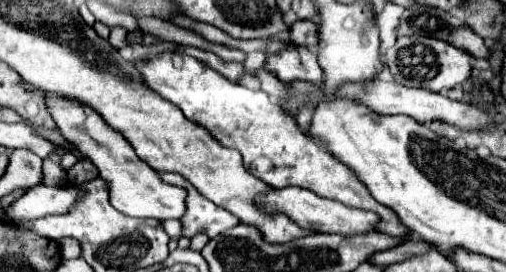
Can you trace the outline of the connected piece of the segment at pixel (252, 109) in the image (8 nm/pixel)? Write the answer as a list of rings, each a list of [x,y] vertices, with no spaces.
[[[165,52],[147,60],[141,68],[141,74],[149,88],[153,88],[161,98],[173,102],[185,118],[207,128],[211,136],[225,148],[239,150],[245,170],[265,184],[271,184],[273,188],[307,188],[317,196],[379,214],[379,232],[387,232],[391,236],[409,232],[403,224],[399,224],[399,218],[393,210],[379,204],[347,166],[343,166],[337,158],[321,150],[309,136],[305,136],[295,118],[289,116],[279,104],[275,104],[265,92],[255,92],[241,84],[229,82],[217,70],[183,52],[179,52],[179,64],[175,52]]]

